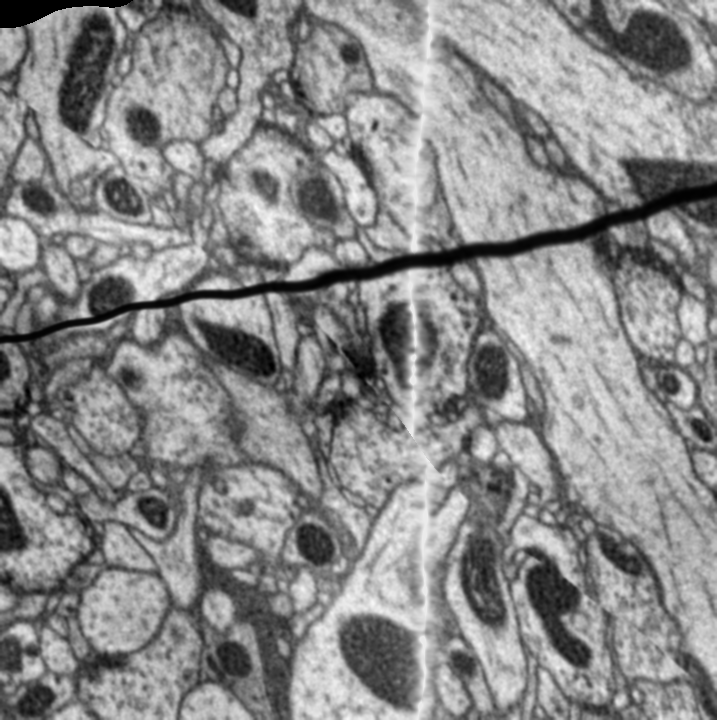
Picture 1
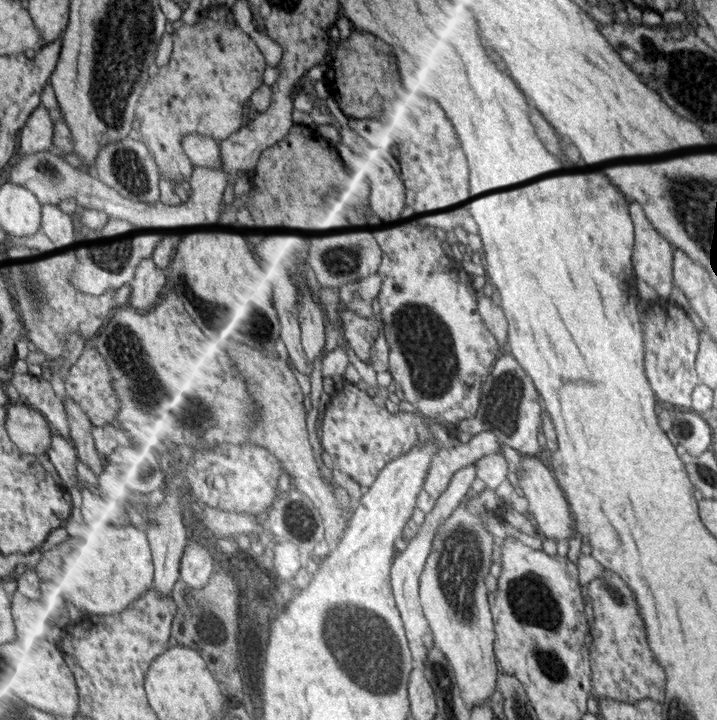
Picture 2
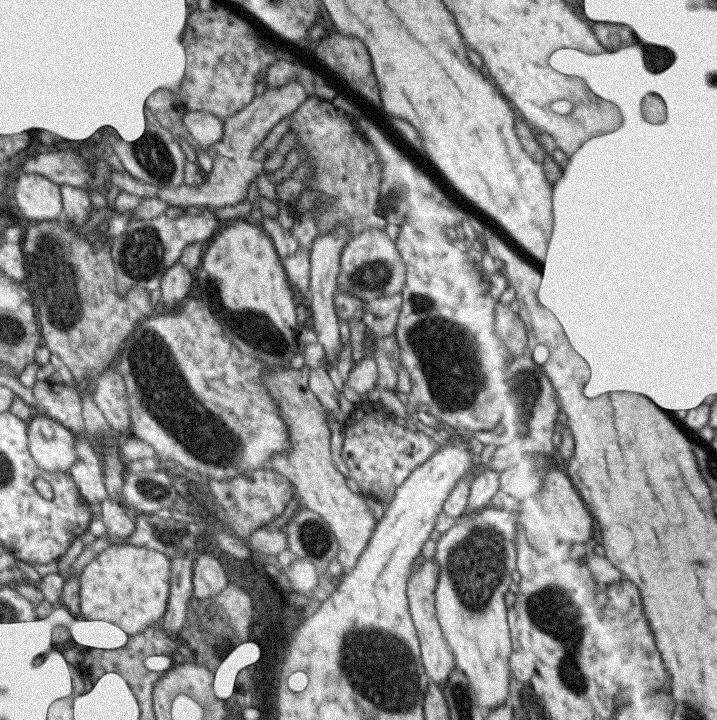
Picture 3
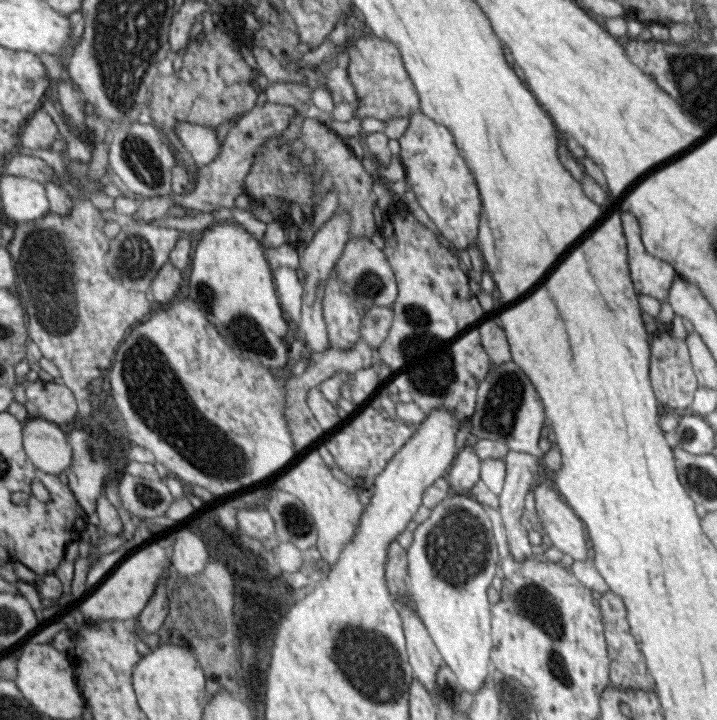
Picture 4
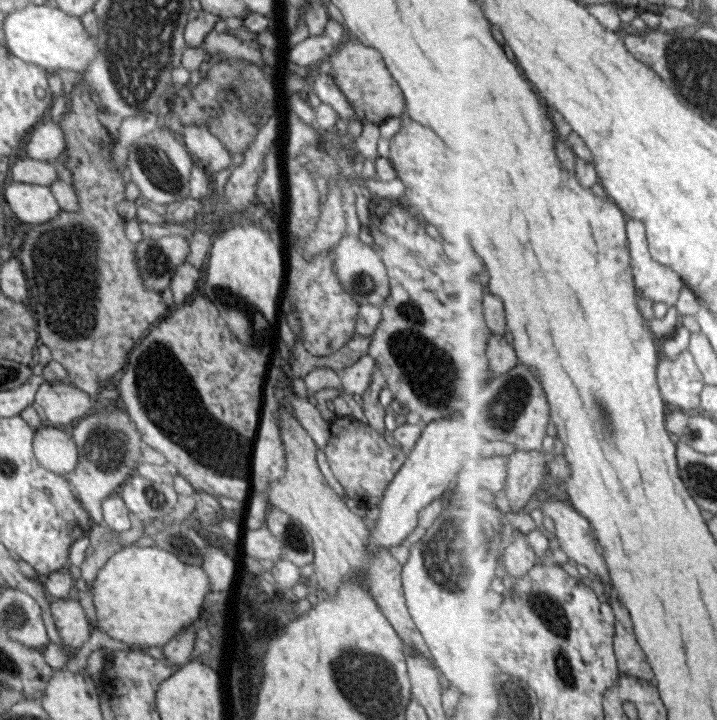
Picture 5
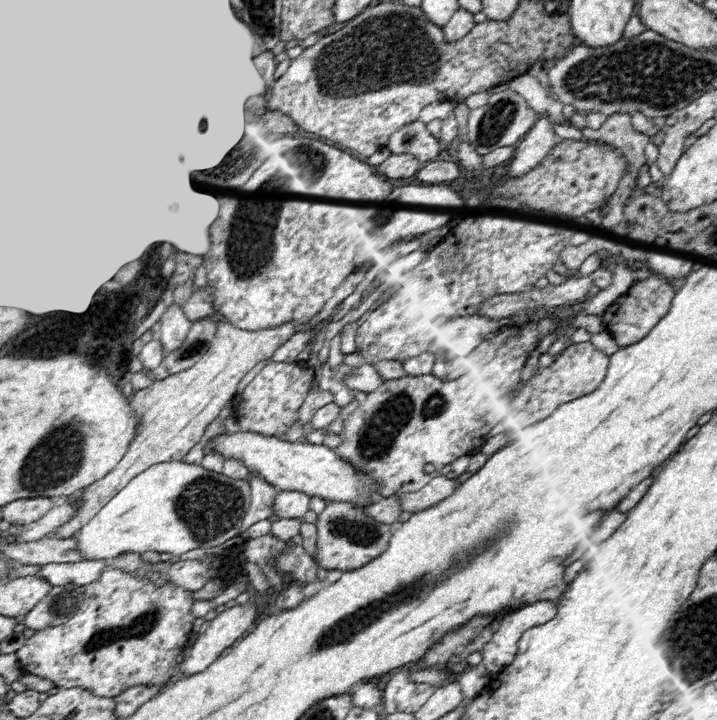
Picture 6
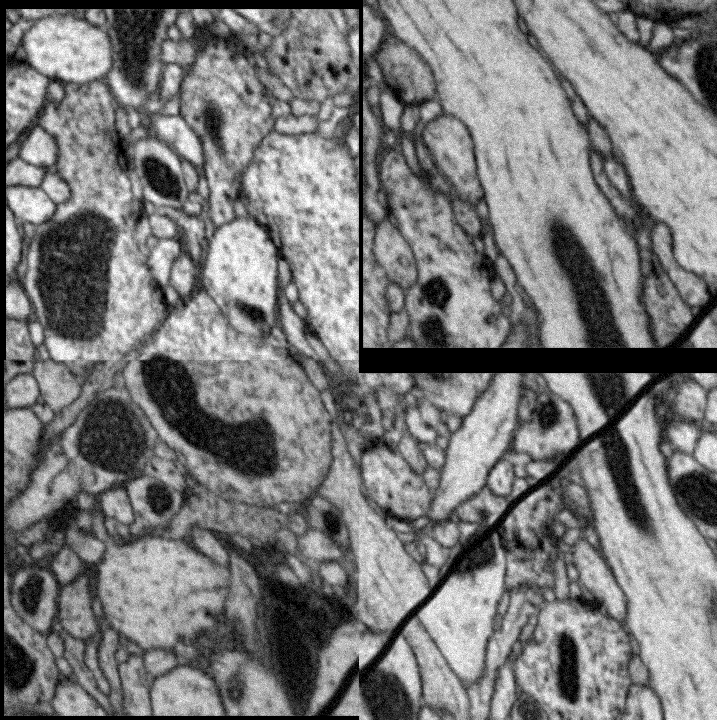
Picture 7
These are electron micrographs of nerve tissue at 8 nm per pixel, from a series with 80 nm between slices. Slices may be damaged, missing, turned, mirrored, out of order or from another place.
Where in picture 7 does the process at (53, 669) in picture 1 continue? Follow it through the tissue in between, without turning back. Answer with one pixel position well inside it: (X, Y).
(76, 613)

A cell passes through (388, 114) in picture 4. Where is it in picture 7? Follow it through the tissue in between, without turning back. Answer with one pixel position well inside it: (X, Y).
(412, 80)

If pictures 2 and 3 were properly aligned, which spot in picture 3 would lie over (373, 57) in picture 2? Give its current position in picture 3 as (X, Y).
(349, 55)

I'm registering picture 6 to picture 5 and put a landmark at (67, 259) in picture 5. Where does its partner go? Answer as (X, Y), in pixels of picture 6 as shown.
(392, 44)

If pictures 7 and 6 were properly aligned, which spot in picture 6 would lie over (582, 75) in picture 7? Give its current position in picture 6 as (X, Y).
(674, 493)

